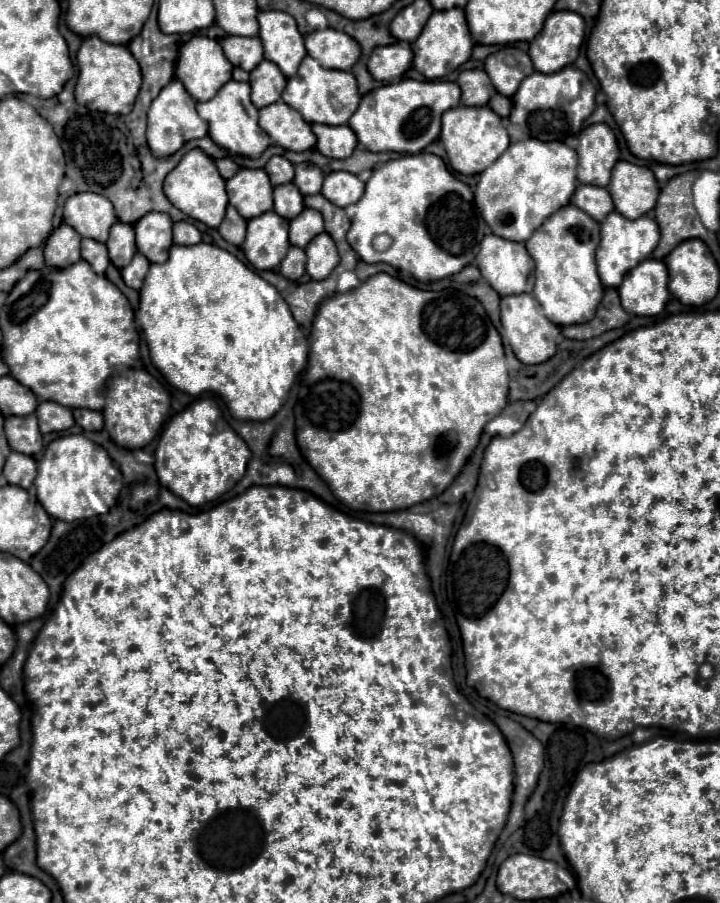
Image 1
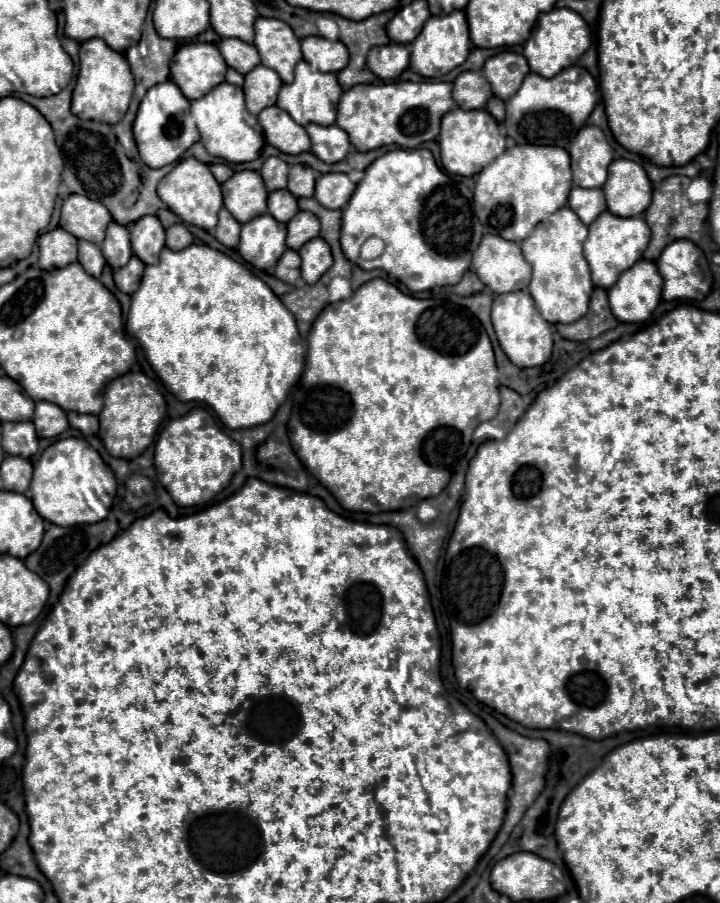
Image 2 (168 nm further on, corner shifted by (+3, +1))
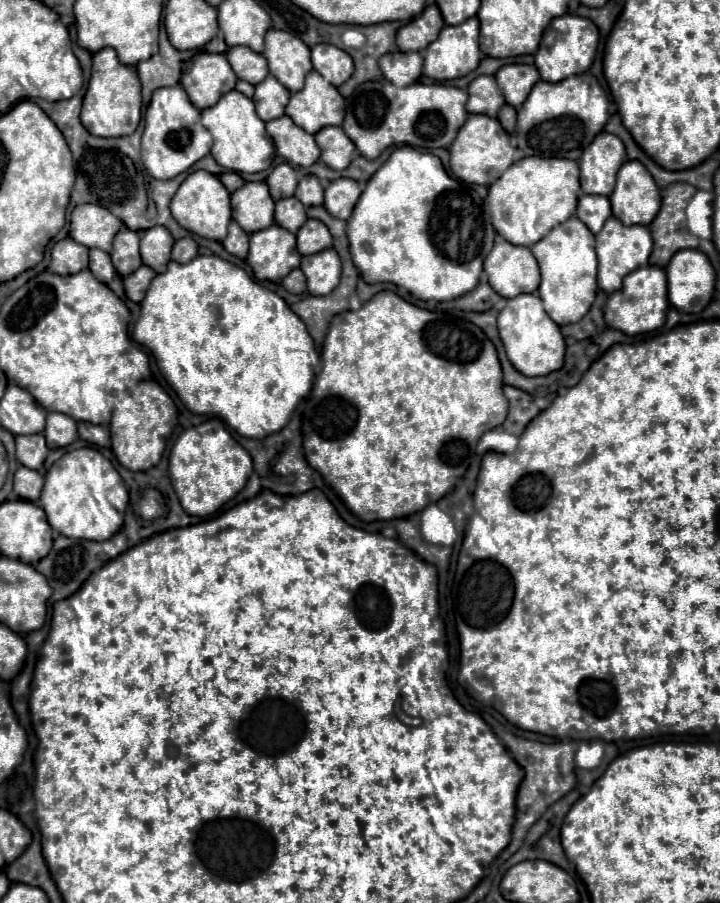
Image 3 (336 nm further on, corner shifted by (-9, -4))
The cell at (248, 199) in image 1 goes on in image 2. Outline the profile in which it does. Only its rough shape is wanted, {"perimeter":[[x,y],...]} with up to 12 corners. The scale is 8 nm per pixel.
{"perimeter":[[256,171],[224,185],[224,207],[238,223],[266,213],[268,191]]}

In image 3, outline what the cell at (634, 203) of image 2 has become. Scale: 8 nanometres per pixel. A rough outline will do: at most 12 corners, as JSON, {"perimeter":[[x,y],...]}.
{"perimeter":[[644,164],[620,168],[610,202],[622,224],[648,226],[660,190]]}

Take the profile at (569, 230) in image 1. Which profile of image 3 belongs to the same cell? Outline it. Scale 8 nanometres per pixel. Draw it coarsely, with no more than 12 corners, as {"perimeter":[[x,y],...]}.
{"perimeter":[[572,216],[530,248],[558,326],[594,304],[594,234]]}

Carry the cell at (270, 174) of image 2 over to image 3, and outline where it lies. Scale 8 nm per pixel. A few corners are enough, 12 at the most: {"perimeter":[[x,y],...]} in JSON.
{"perimeter":[[278,164],[266,184],[272,198],[296,192],[298,174],[290,164]]}

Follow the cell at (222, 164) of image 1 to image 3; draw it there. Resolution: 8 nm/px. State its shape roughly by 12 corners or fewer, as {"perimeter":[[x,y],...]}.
{"perimeter":[[236,172],[220,174],[228,192],[244,186],[244,178]]}

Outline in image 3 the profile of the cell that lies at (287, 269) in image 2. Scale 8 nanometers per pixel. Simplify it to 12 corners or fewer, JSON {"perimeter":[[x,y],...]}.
{"perimeter":[[294,268],[282,286],[292,294],[306,292],[306,276]]}

